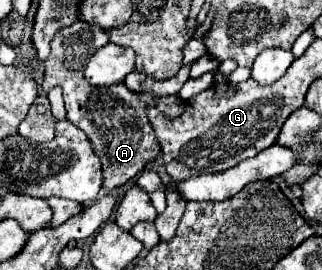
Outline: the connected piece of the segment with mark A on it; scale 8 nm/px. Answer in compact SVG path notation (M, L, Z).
M84 20L60 30L50 44L52 52L46 60L44 84L58 84L64 90L68 120L76 124L80 130L84 130L86 136L90 138L94 152L102 160L104 188L112 190L128 182L130 178L134 178L160 152L156 132L152 130L152 124L146 116L148 108L156 106L166 118L172 120L184 112L184 102L180 98L164 100L164 98L156 98L150 94L132 94L126 86L116 86L110 90L110 94L106 94L106 90L98 90L90 86L88 82L84 82L82 72L90 58L90 48L100 48L104 44L108 44L108 32Z

